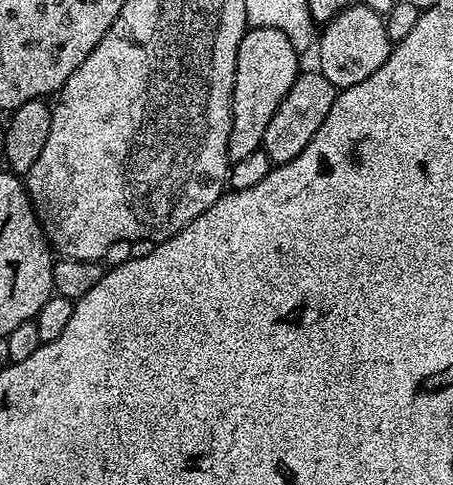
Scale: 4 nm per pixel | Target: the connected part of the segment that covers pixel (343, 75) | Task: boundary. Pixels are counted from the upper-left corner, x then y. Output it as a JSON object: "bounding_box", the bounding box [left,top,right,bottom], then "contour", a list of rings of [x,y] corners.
{"bounding_box":[318,2,393,90],"contour":[[[353,2],[349,8],[343,8],[334,19],[323,25],[318,36],[320,64],[318,71],[338,90],[366,82],[382,62],[392,53],[393,40],[386,34],[385,17],[379,16],[370,6],[362,2]]]}

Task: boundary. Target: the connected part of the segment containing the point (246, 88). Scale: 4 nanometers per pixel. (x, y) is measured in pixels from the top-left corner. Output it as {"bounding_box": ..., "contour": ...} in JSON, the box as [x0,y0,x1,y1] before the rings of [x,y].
{"bounding_box":[229,27,302,161],"contour":[[[249,27],[245,32],[238,46],[238,62],[234,74],[229,161],[246,158],[246,154],[261,151],[266,126],[270,126],[274,110],[278,110],[282,98],[286,98],[290,86],[294,86],[296,77],[302,71],[300,60],[301,57],[294,50],[294,46],[290,46],[290,38],[286,38],[282,30]]]}

